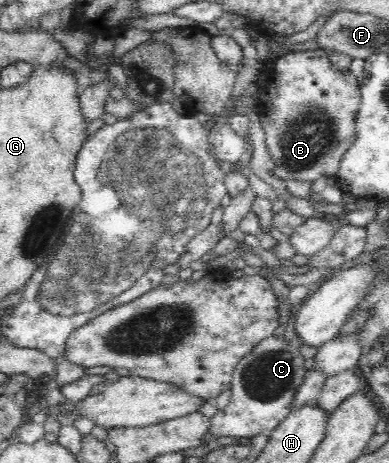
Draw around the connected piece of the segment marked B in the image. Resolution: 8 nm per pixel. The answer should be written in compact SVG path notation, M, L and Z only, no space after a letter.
M305 46L302 49L286 50L283 55L275 58L269 62L262 72L258 75L256 80L258 89L257 93L257 113L262 121L262 128L265 131L265 142L267 143L268 153L273 157L275 161L274 171L277 178L281 178L283 181L297 180L301 182L309 181L313 183L323 176L335 178L343 158L343 155L353 146L356 137L357 128L357 116L359 108L362 104L362 97L360 92L360 86L355 75L350 71L335 71L332 63L328 58L328 52L320 47Z

